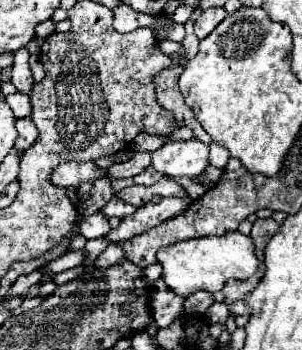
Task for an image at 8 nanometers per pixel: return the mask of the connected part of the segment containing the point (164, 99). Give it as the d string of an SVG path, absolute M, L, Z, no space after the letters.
M179 54L177 58L173 58L173 64L163 70L161 74L155 76L155 94L157 94L157 102L173 112L173 116L177 120L181 120L185 126L189 126L193 132L195 132L195 138L199 138L201 142L205 144L211 144L211 136L203 130L203 126L197 122L197 118L193 116L193 110L183 102L183 96L179 94L179 86L177 86L177 80L179 80L179 74L183 72L183 64L185 64L185 56Z

